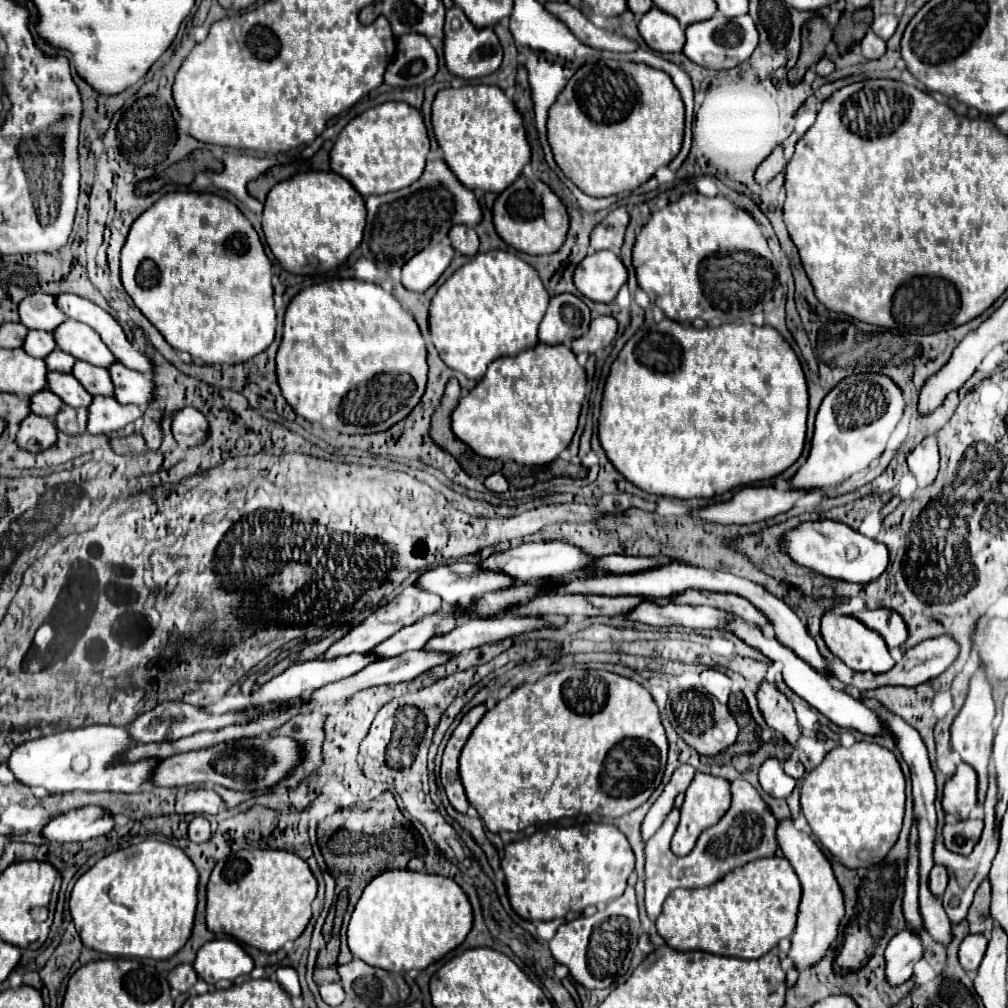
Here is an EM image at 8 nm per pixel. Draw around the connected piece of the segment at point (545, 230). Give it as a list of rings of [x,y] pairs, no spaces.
[[[520,176],[510,188],[506,188],[496,198],[492,214],[498,236],[518,252],[526,252],[534,256],[558,252],[566,242],[570,230],[570,216],[566,212],[564,202],[552,192],[548,184],[536,178]]]

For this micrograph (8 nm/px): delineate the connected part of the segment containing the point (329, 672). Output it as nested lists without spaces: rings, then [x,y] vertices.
[[[354,652],[354,654],[348,654],[348,656],[336,656],[336,658],[314,658],[314,660],[308,660],[308,662],[298,662],[298,664],[292,664],[286,672],[282,672],[280,676],[276,676],[276,678],[272,678],[270,682],[266,682],[266,684],[262,684],[262,686],[258,686],[254,692],[252,692],[252,704],[248,706],[248,708],[252,708],[252,706],[258,706],[258,704],[272,704],[272,702],[286,702],[286,700],[292,700],[292,698],[298,698],[298,696],[304,696],[306,692],[310,692],[310,690],[318,690],[318,688],[322,688],[322,686],[326,686],[326,684],[330,684],[330,682],[338,682],[338,680],[342,680],[342,678],[348,678],[348,676],[352,676],[352,674],[356,674],[356,672],[360,672],[362,668],[366,668],[368,664],[372,664],[372,662],[376,662],[378,660],[378,656],[374,654],[374,652],[364,652],[364,654],[358,654],[358,652]]]

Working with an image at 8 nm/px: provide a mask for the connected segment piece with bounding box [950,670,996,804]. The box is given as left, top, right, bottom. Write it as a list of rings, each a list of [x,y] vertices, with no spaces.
[[[978,670],[972,680],[970,680],[970,690],[968,690],[968,698],[960,710],[960,714],[956,716],[954,724],[952,724],[952,740],[950,746],[956,754],[960,754],[960,758],[970,764],[976,774],[978,774],[978,804],[984,804],[984,796],[986,796],[986,788],[988,788],[988,766],[990,766],[990,754],[992,754],[992,740],[994,740],[994,728],[992,728],[992,720],[994,720],[994,700],[992,700],[992,688],[990,682],[986,678],[984,670]]]

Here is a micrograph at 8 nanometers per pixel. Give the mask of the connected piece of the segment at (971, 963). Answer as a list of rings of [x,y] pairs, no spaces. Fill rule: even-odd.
[[[968,934],[958,950],[958,960],[966,972],[976,972],[984,954],[986,954],[988,940],[982,934]]]

